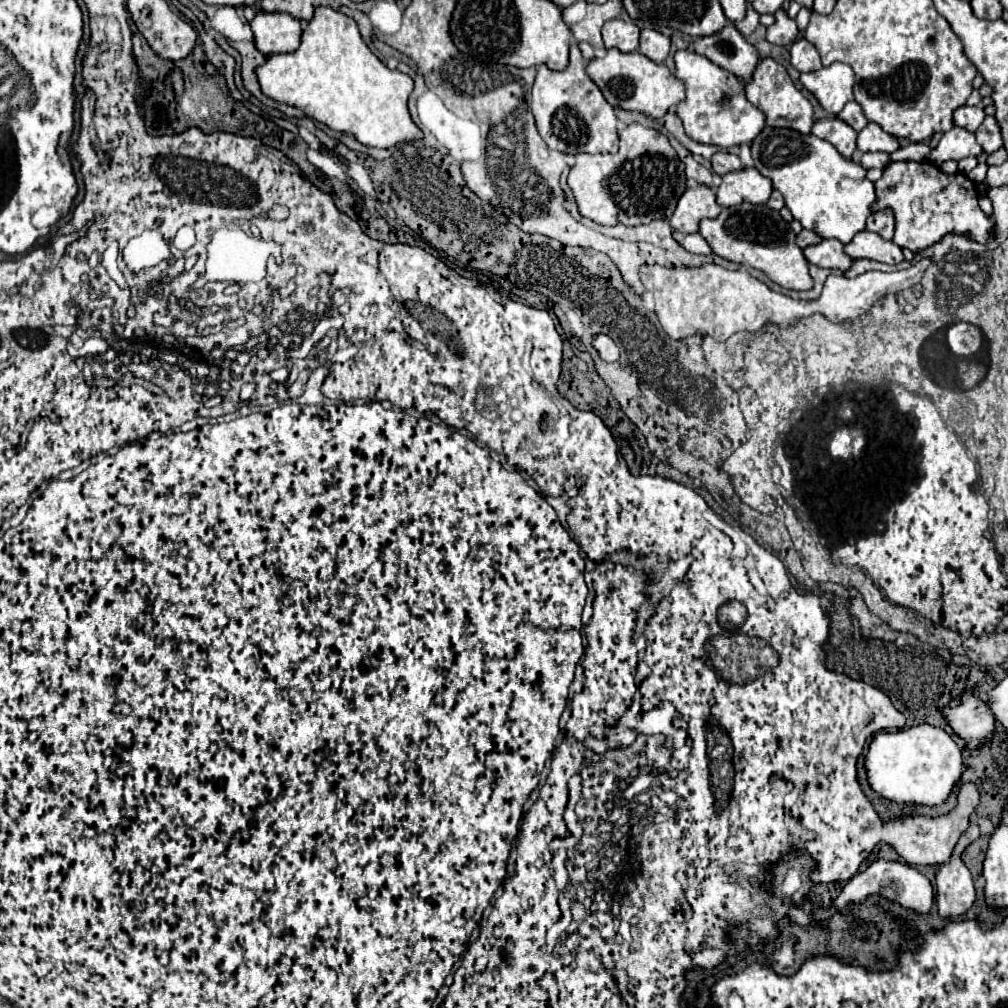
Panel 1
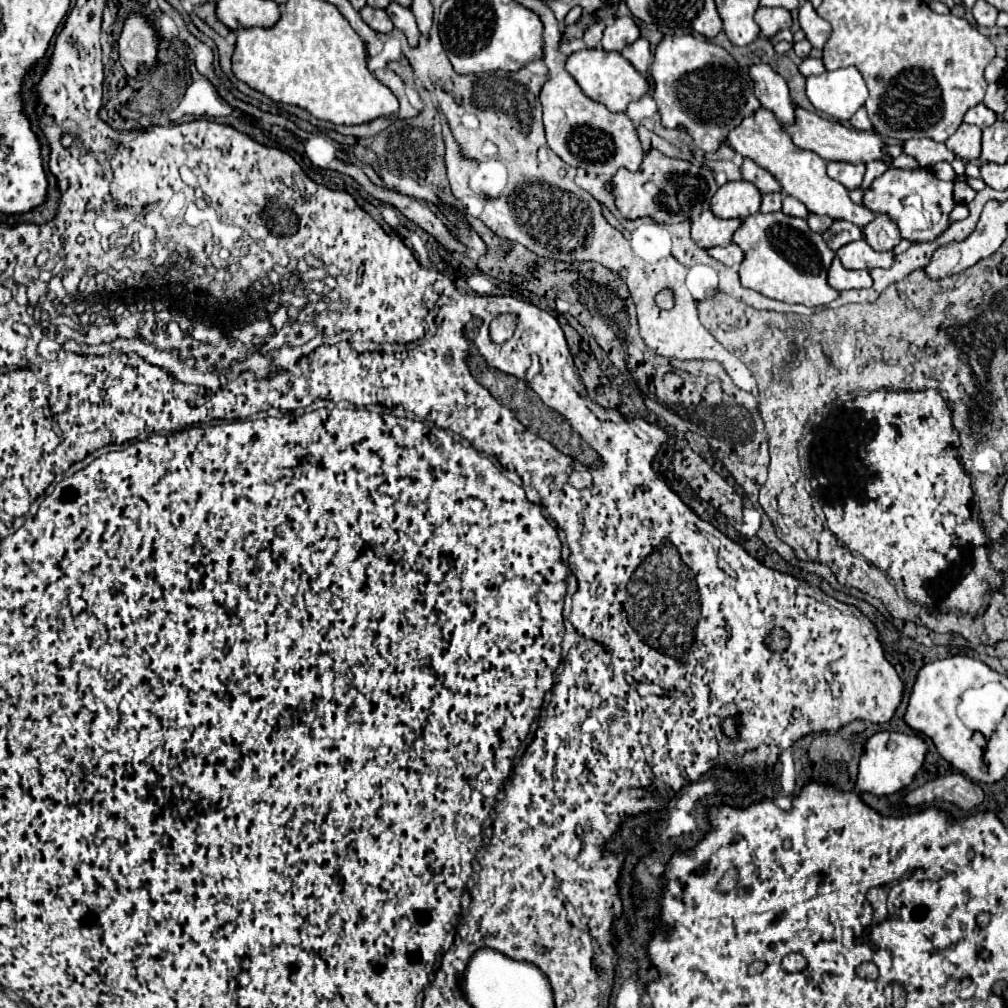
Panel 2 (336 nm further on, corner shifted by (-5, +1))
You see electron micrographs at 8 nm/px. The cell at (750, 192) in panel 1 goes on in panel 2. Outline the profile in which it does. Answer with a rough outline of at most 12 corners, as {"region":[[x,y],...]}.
{"region":[[730,181],[712,197],[720,219],[746,219],[760,209],[760,191]]}

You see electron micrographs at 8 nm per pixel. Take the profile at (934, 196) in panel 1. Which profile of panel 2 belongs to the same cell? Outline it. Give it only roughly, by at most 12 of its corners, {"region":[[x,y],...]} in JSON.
{"region":[[888,167],[864,193],[908,241],[950,225],[954,183]]}

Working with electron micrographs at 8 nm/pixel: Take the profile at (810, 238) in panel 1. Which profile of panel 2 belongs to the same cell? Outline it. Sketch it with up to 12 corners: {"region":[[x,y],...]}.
{"region":[[836,221],[824,235],[826,245],[842,245],[864,239],[858,225]]}

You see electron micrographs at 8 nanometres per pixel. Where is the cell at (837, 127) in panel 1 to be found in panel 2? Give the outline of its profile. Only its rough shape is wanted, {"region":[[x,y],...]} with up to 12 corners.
{"region":[[828,163],[828,177],[848,191],[860,187],[866,165]]}

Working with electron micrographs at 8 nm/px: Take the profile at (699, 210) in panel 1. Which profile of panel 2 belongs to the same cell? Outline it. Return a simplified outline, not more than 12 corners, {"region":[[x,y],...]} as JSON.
{"region":[[704,211],[692,223],[698,247],[726,247],[740,219]]}

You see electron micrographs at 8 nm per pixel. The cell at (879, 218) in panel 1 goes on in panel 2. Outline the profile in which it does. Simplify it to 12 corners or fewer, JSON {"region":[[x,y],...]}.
{"region":[[882,213],[864,227],[874,251],[902,241],[896,223]]}

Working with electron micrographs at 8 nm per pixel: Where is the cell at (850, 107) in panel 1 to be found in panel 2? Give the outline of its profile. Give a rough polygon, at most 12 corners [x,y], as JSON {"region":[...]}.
{"region":[[864,107],[850,119],[852,127],[870,131],[870,123]]}

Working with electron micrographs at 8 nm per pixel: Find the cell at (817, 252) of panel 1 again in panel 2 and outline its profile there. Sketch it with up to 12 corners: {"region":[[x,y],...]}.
{"region":[[840,259],[832,261],[828,283],[836,291],[868,289],[868,271],[844,269]]}

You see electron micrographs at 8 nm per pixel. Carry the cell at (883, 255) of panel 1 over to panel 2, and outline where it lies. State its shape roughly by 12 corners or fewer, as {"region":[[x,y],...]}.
{"region":[[864,239],[836,251],[846,269],[890,267],[892,251],[878,253]]}

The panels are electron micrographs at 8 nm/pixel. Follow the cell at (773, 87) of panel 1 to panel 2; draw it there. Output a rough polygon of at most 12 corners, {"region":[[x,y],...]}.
{"region":[[796,107],[792,141],[826,161],[894,159],[876,131]]}

